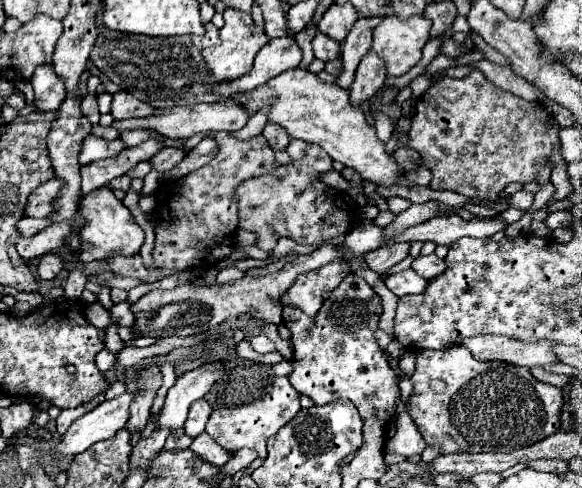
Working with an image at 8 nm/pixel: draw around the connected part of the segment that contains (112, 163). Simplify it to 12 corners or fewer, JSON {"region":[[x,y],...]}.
{"region":[[146,140],[82,166],[82,196],[108,186],[164,148]]}

